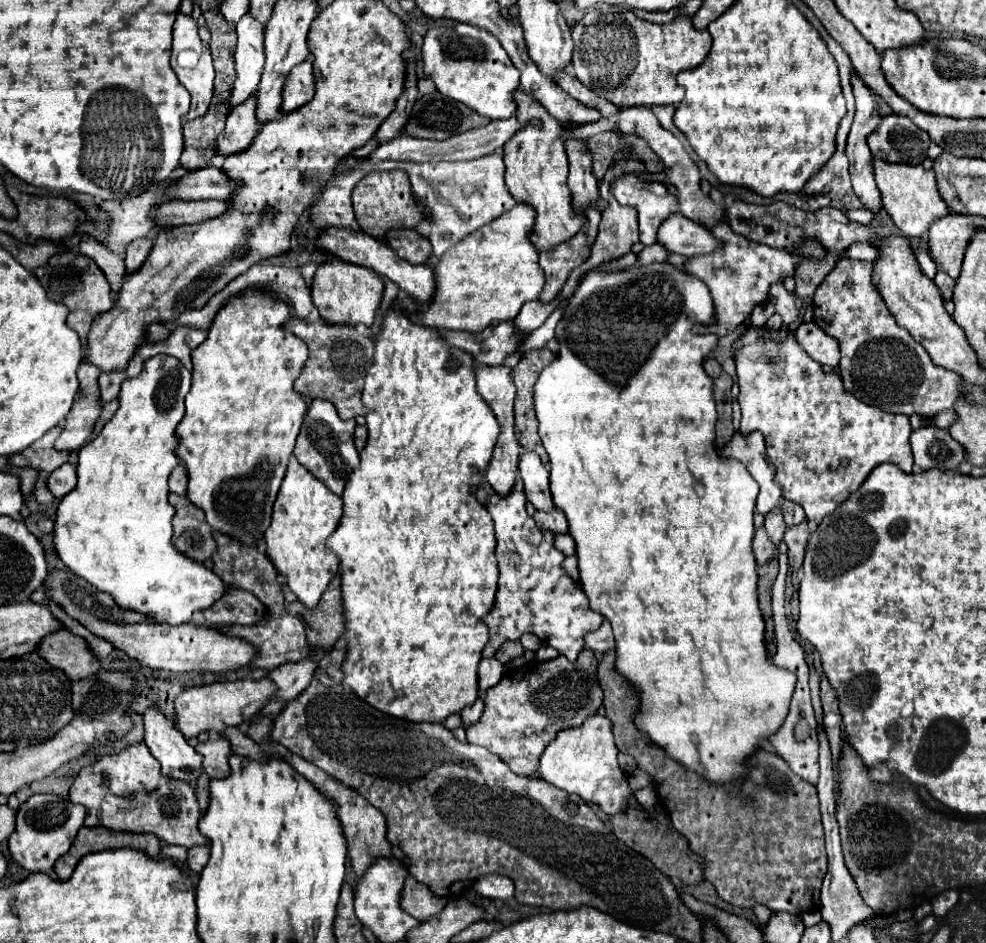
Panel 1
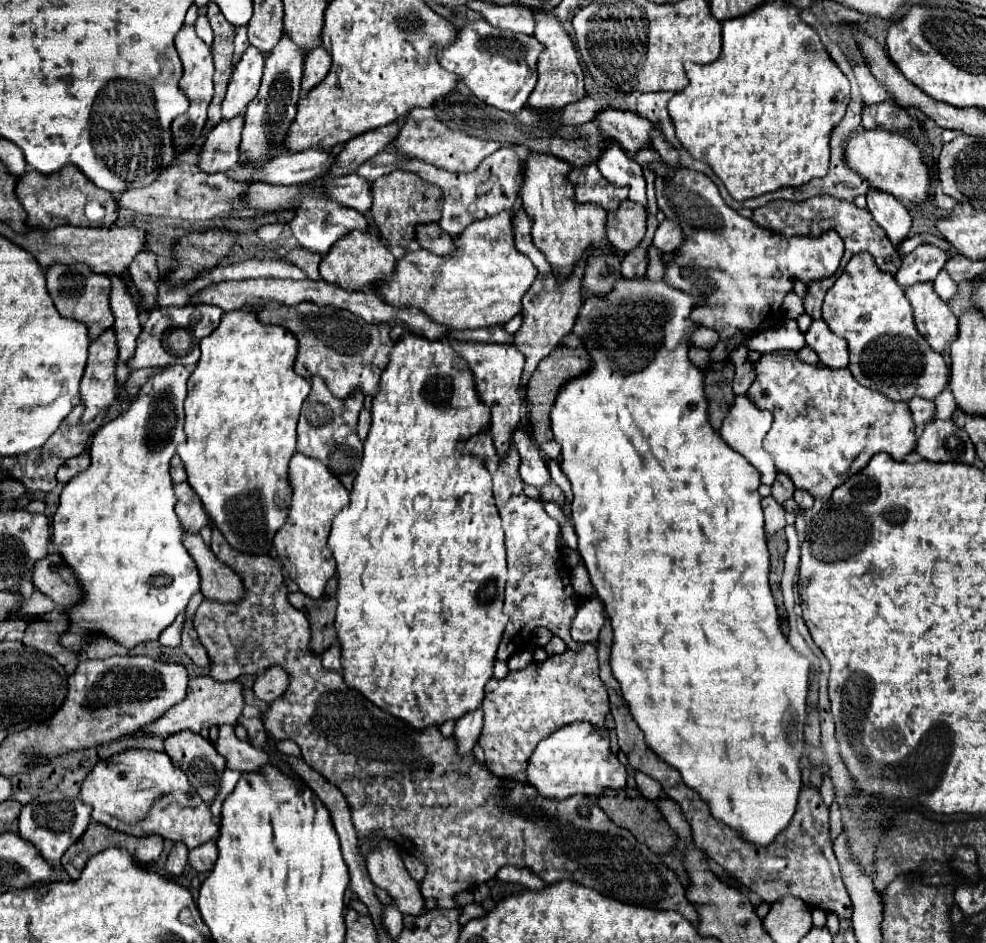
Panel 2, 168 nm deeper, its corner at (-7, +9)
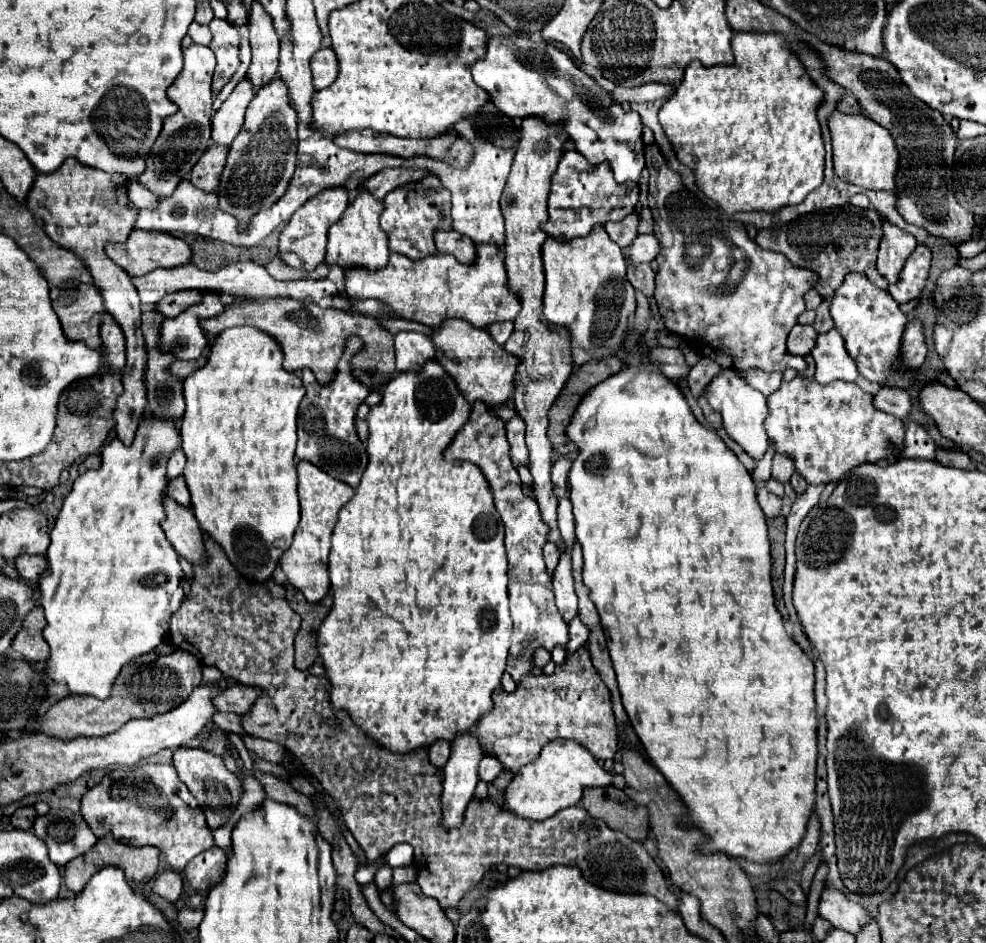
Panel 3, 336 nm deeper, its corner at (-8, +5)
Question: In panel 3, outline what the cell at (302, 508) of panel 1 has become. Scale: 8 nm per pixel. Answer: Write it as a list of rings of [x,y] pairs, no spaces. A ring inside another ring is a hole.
[[[298,462],[298,496],[300,496],[300,524],[294,532],[294,540],[290,548],[282,554],[280,566],[288,576],[288,582],[304,594],[308,602],[320,602],[328,594],[330,578],[328,574],[328,556],[330,552],[330,536],[334,524],[338,520],[340,508],[354,496],[354,490],[322,472],[312,462]]]

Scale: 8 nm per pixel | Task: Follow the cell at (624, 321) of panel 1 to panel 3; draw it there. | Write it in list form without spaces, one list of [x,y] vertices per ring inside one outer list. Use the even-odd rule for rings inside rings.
[[[628,330],[624,334],[624,340],[622,340],[622,348],[624,348],[624,354],[626,354],[626,366],[610,376],[608,380],[600,382],[598,386],[590,388],[584,398],[580,400],[576,412],[572,414],[570,418],[570,424],[566,426],[566,436],[568,440],[578,448],[578,456],[576,460],[572,462],[572,468],[570,468],[570,476],[568,476],[568,484],[570,484],[570,502],[574,506],[574,518],[576,518],[576,538],[582,546],[582,552],[584,552],[584,584],[590,588],[590,600],[594,602],[594,606],[598,608],[598,614],[602,618],[602,626],[604,630],[610,630],[606,632],[608,636],[608,652],[610,652],[610,658],[612,658],[612,664],[614,664],[614,672],[616,672],[616,680],[618,680],[618,688],[620,688],[620,694],[622,694],[622,704],[624,704],[624,710],[628,714],[628,718],[632,720],[632,726],[646,750],[646,756],[652,760],[652,764],[664,774],[664,778],[668,780],[668,784],[680,794],[682,802],[686,802],[688,806],[688,816],[690,816],[690,822],[694,826],[700,826],[700,830],[708,832],[710,834],[710,842],[708,846],[704,846],[704,852],[712,852],[714,848],[728,854],[728,856],[742,856],[750,862],[770,862],[770,860],[780,860],[784,858],[790,850],[798,848],[802,836],[804,836],[804,830],[806,830],[806,822],[808,822],[808,816],[812,812],[812,806],[814,806],[814,786],[816,786],[816,756],[818,756],[818,750],[816,750],[816,728],[818,728],[818,720],[816,720],[816,704],[814,704],[814,662],[802,652],[802,648],[786,634],[784,630],[784,622],[782,622],[782,616],[780,612],[776,610],[774,606],[774,592],[772,592],[772,584],[770,584],[770,544],[768,544],[768,532],[766,532],[766,516],[764,512],[760,510],[758,502],[756,502],[756,484],[750,476],[750,472],[744,468],[744,464],[736,458],[736,454],[724,444],[724,440],[710,428],[704,428],[692,414],[682,390],[674,384],[674,380],[666,378],[662,372],[660,372],[660,366],[656,366],[654,362],[650,362],[650,350],[652,346],[660,346],[658,344],[658,338],[654,336],[650,340],[650,336],[640,336],[638,330]]]

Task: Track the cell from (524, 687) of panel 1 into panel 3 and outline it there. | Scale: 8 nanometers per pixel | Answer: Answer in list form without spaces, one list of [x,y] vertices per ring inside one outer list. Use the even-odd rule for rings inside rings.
[[[578,648],[578,652],[568,654],[566,662],[562,666],[556,666],[554,674],[550,674],[550,676],[546,676],[546,674],[522,676],[514,692],[506,692],[504,688],[496,688],[492,692],[492,702],[494,702],[492,712],[488,712],[476,724],[478,742],[480,742],[482,752],[486,756],[498,758],[502,762],[504,770],[508,770],[512,774],[516,774],[516,770],[520,766],[532,762],[540,754],[542,746],[550,740],[556,740],[556,738],[576,740],[576,742],[584,744],[600,760],[614,758],[614,754],[616,754],[618,730],[616,730],[612,706],[610,706],[610,692],[608,692],[606,684],[600,680],[600,676],[596,674],[596,668],[590,662],[590,652],[586,648]]]

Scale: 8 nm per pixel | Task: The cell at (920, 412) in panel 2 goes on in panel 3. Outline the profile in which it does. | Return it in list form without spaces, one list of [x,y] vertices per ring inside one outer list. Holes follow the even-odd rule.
[[[880,388],[880,392],[876,394],[876,406],[880,410],[904,420],[912,412],[912,398],[908,394],[904,394],[904,390],[884,390],[884,388]]]

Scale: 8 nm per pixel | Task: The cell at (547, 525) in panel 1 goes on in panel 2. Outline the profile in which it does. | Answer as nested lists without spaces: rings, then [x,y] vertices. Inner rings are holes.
[[[549,482],[547,486],[543,486],[541,488],[541,496],[543,496],[543,500],[553,500],[555,504],[563,504],[563,500],[565,500],[565,494],[563,494],[563,490],[557,486],[557,484],[553,484],[553,482]]]

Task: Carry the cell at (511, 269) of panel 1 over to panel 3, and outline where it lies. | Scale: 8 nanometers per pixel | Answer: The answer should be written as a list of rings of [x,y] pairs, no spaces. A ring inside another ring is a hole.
[[[476,244],[476,262],[462,264],[452,254],[432,254],[422,260],[410,260],[402,254],[390,254],[388,266],[384,270],[376,270],[376,274],[364,274],[364,270],[348,270],[344,294],[352,294],[352,298],[376,298],[386,302],[398,316],[414,322],[422,322],[430,328],[440,328],[446,318],[462,318],[470,322],[474,328],[486,328],[494,322],[514,320],[520,312],[520,298],[510,290],[506,278],[504,258],[500,256],[500,248],[496,244]]]

